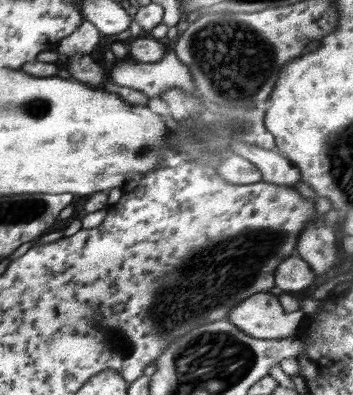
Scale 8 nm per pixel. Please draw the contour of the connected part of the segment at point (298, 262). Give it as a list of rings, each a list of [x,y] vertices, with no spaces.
[[[293,254],[282,259],[282,263],[278,264],[274,275],[274,285],[280,287],[283,292],[294,294],[302,291],[314,284],[318,278],[318,275],[312,273],[309,263],[306,263],[299,255]]]

